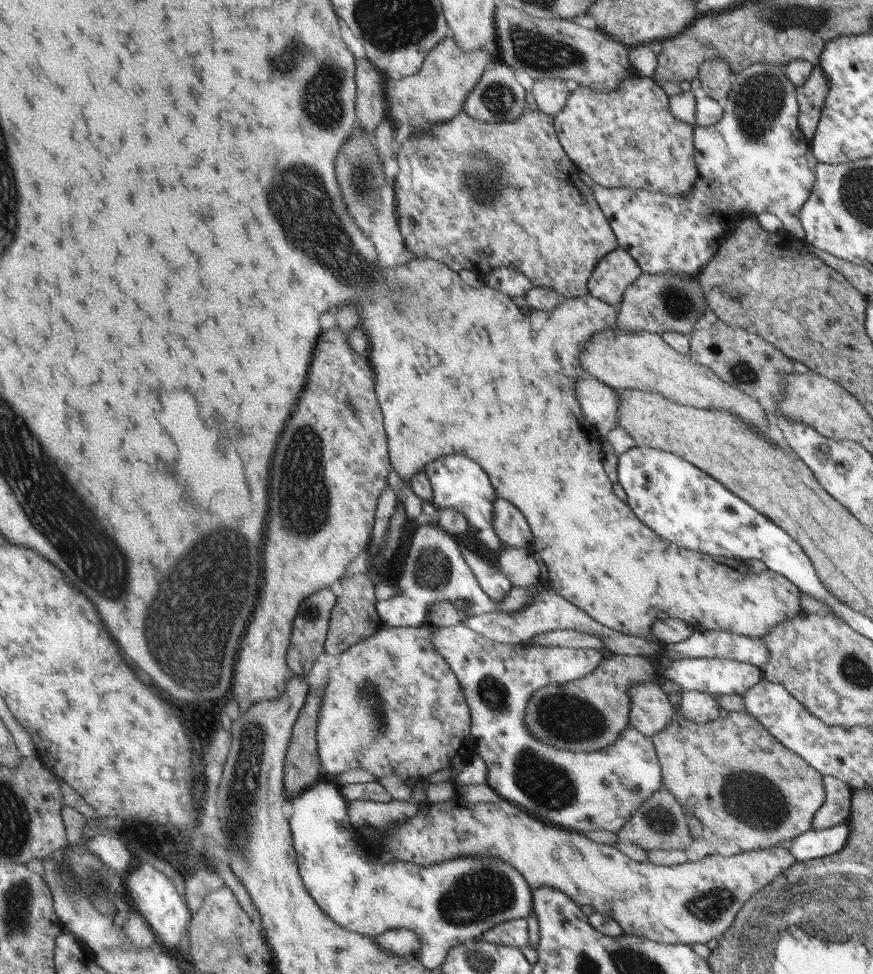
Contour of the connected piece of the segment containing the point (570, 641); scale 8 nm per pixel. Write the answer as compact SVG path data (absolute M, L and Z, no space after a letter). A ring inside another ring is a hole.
M557 630L540 633L530 640L545 647L574 647L577 649L606 650L604 642L595 634L575 630Z

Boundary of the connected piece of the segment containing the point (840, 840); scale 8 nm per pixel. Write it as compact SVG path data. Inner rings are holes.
M851 818L827 829L811 829L788 844L789 851L798 861L819 859L838 854L847 846L851 834Z

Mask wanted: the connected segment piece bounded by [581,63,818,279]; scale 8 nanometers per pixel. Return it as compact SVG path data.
M754 63L736 74L726 101L722 102L720 120L709 127L695 126L694 156L699 176L687 195L670 196L622 187L607 189L581 172L585 183L596 194L599 208L610 221L618 246L631 253L643 273L698 279L724 240L733 234L738 222L750 215L775 214L788 233L804 240L806 234L799 216L815 188L818 160L811 142L799 127L799 101L795 88L783 67Z

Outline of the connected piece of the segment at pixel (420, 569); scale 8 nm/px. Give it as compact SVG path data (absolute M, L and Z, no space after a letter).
M436 525L418 526L410 542L410 550L402 568L397 594L387 600L378 602L379 616L382 625L391 627L420 627L430 619L432 604L440 601L466 600L474 604L476 614L493 613L496 611L515 612L532 602L533 586L513 585L503 603L490 600L480 586L472 568L454 540L446 531Z

